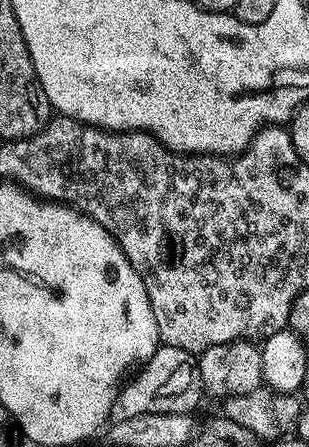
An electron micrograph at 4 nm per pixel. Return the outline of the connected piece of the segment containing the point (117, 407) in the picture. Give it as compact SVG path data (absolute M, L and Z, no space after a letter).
M159 346L155 355L148 362L141 364L138 373L134 380L131 378L121 384L110 410L111 420L128 421L128 417L140 417L140 413L190 415L197 409L198 402L204 399L197 358L184 349Z

